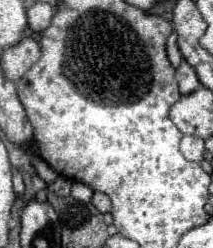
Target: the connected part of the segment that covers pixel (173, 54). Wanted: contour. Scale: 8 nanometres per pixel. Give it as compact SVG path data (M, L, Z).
M172 33L172 35L168 37L166 51L168 51L168 59L170 59L172 67L178 67L180 61L182 61L182 53L180 53L180 49L178 49L178 45L176 45L176 33Z

